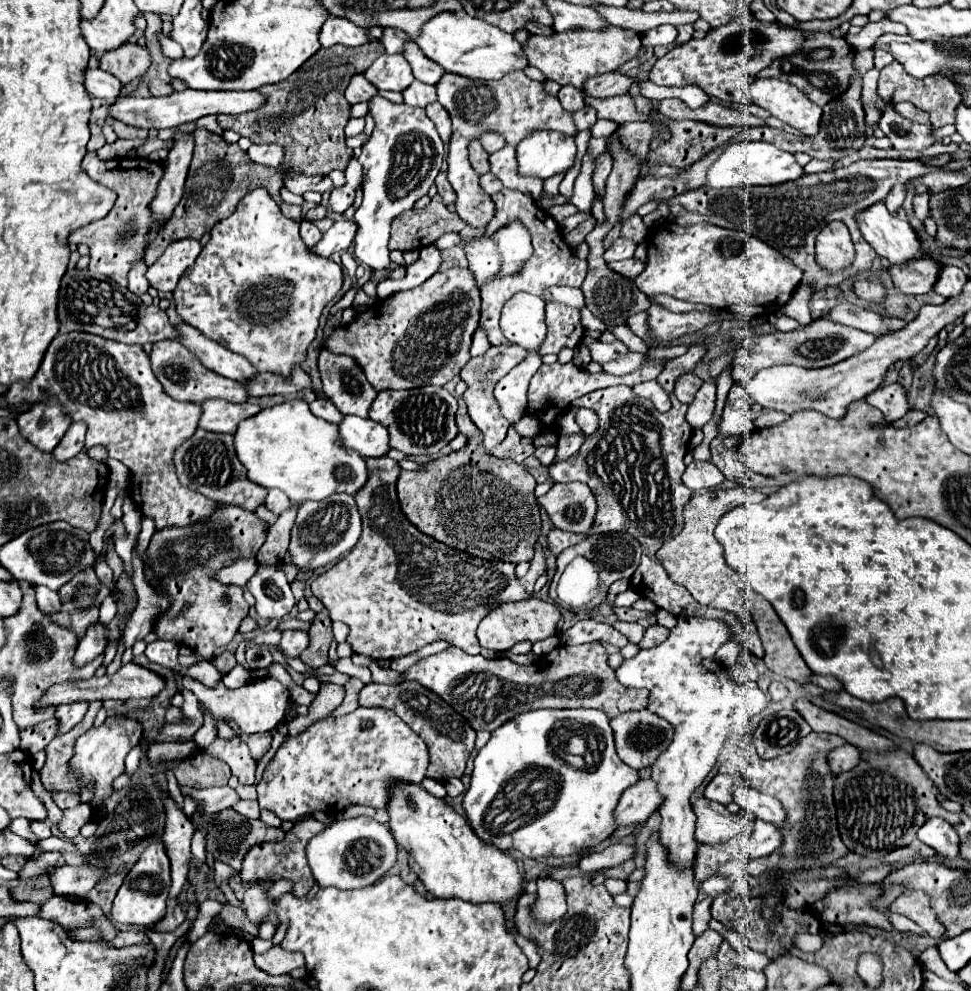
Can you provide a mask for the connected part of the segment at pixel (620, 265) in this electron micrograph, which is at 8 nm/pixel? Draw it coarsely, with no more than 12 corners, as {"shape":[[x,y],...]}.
{"shape":[[639,259],[615,261],[609,265],[615,273],[635,279],[645,263]]}

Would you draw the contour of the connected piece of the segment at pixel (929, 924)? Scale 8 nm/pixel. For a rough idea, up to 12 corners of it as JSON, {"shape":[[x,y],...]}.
{"shape":[[903,893],[891,911],[921,925],[929,937],[945,935],[927,893]]}

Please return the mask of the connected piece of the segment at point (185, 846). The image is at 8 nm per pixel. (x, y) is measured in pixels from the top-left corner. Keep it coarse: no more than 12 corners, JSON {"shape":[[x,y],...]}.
{"shape":[[165,799],[163,843],[171,859],[171,897],[187,881],[193,823]]}

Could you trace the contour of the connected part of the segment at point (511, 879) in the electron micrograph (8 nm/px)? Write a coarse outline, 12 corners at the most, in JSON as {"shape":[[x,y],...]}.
{"shape":[[421,785],[387,807],[397,843],[439,899],[509,903],[511,855]]}

